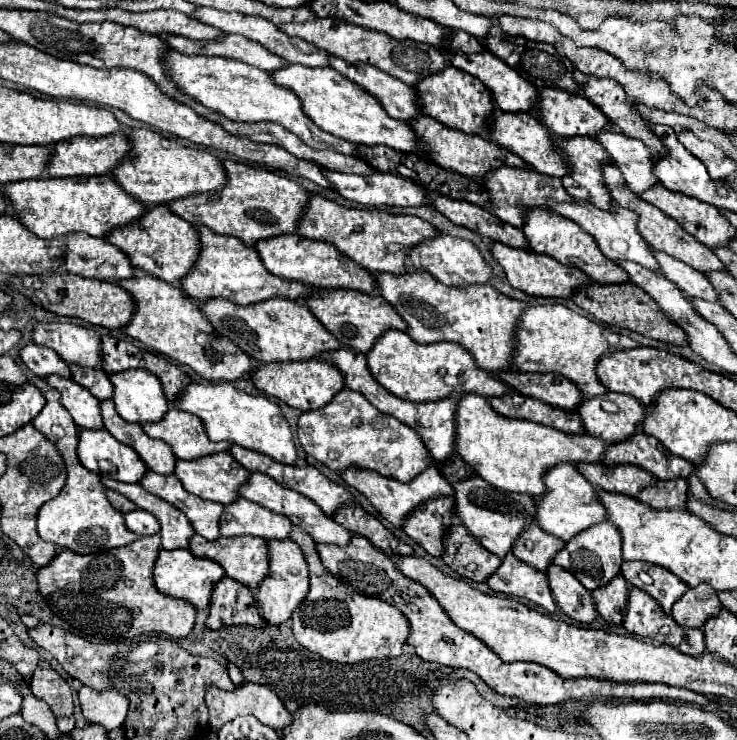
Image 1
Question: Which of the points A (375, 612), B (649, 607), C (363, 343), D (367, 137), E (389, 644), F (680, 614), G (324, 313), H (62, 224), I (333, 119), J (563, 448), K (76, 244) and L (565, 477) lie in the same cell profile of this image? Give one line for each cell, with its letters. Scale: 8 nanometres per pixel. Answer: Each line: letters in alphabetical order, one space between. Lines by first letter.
A E
B
C G
D I
F
H
J
K
L

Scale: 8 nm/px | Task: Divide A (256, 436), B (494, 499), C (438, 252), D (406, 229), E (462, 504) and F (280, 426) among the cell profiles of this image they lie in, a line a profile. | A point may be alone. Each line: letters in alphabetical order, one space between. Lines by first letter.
A F
B E
C
D

